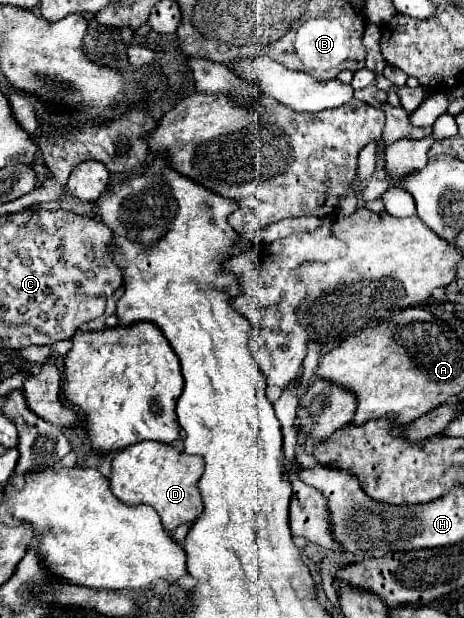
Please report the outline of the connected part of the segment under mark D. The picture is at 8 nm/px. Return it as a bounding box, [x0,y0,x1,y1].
[111,441,203,531]

